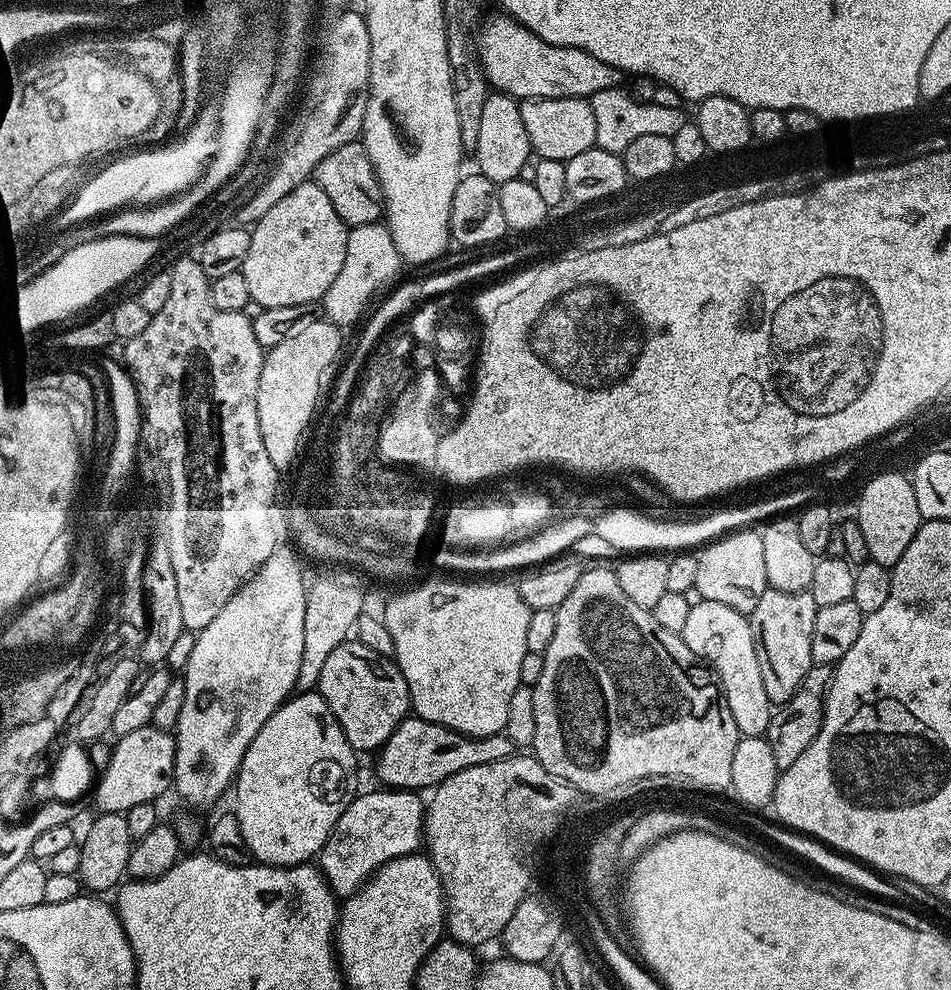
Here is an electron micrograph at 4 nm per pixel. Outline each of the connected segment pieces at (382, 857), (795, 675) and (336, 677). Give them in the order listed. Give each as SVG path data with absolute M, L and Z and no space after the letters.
M412 790L361 791L348 803L342 818L338 818L330 838L326 838L318 857L320 873L337 898L353 896L386 862L394 858L411 856L419 849L416 847L421 847L426 804L423 799L420 801L416 796L419 795Z
M768 587L748 616L750 634L754 634L754 650L758 650L758 666L762 666L766 698L770 698L774 706L782 705L792 697L813 666L810 642L814 638L816 609L808 591L787 592Z
M356 638L345 640L326 658L318 691L326 706L330 706L338 726L342 726L342 734L346 734L350 746L360 754L372 754L383 748L410 712L406 678L395 659L380 656Z

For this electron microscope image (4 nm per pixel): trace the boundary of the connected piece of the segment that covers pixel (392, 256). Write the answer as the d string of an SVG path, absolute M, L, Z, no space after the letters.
M383 223L353 225L348 231L342 269L338 270L338 276L324 295L323 315L341 328L347 328L356 322L358 324L369 309L368 302L376 292L386 285L389 287L398 278L396 276L400 267L402 261L397 247Z

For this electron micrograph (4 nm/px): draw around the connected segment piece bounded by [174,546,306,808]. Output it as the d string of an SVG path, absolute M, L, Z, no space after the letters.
M277 546L274 550L274 554L270 554L270 558L266 558L266 562L263 566L236 591L234 598L230 598L230 602L226 602L226 606L222 606L222 611L215 616L214 622L210 622L210 626L206 626L202 631L195 633L196 641L194 642L194 650L190 653L188 664L182 669L186 698L182 698L182 714L178 714L178 722L174 729L174 735L176 737L174 792L176 788L177 794L180 795L190 807L208 808L227 788L229 791L229 789L233 787L236 772L240 769L242 758L246 754L250 742L254 742L254 734L258 734L258 730L262 730L264 723L277 712L281 704L293 695L294 689L296 688L298 670L302 666L302 626L305 622L306 576L300 573L299 558L296 557L290 549L284 548L284 546Z

